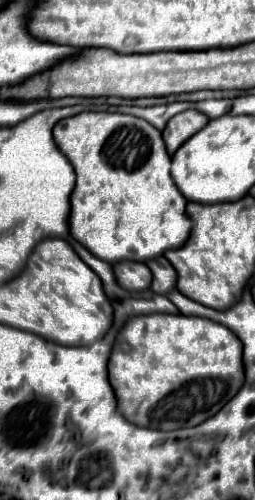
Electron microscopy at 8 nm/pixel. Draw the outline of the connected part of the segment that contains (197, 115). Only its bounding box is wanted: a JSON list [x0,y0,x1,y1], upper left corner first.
[162,110,208,156]

